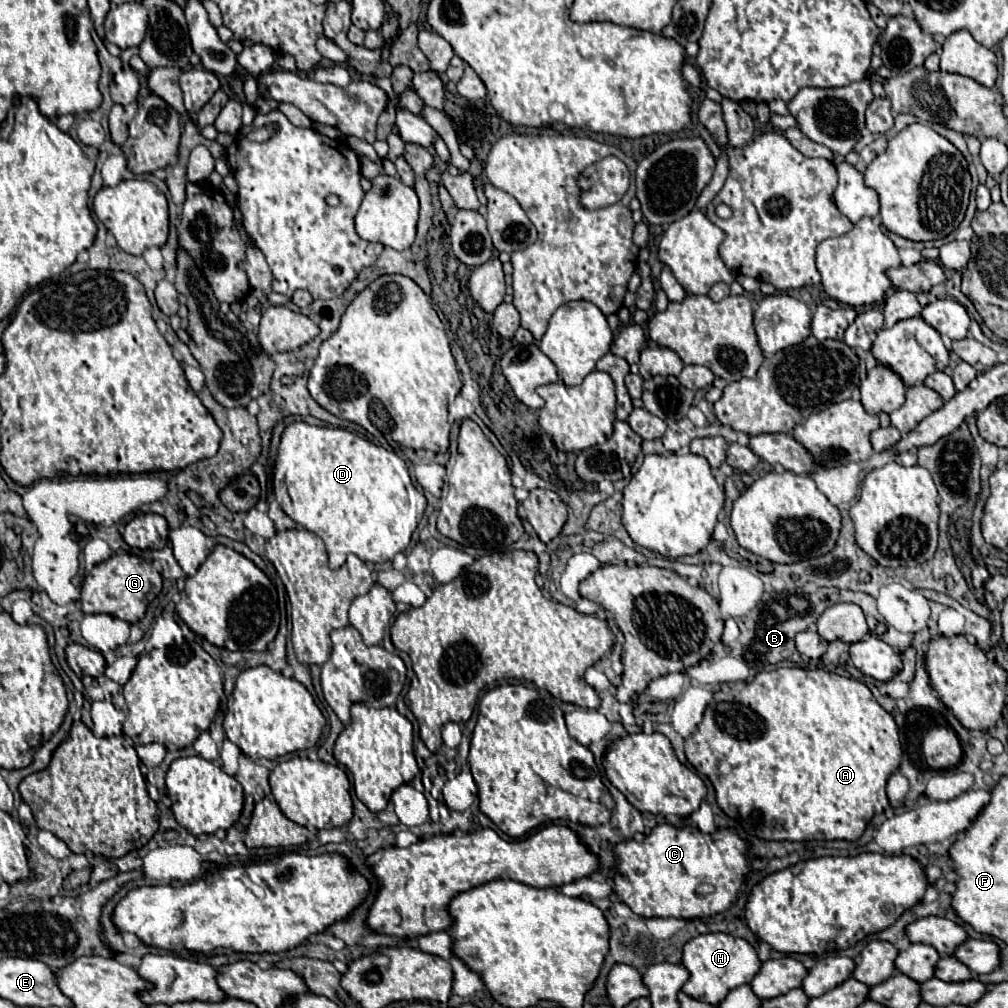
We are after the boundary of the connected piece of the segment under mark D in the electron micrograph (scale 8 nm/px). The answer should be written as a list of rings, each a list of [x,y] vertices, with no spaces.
[[[293,422],[281,434],[273,473],[275,499],[289,518],[321,536],[331,568],[341,568],[349,554],[359,556],[363,562],[383,564],[409,546],[411,534],[427,506],[424,495],[416,492],[410,484],[407,466],[395,452],[375,446],[343,428]]]

